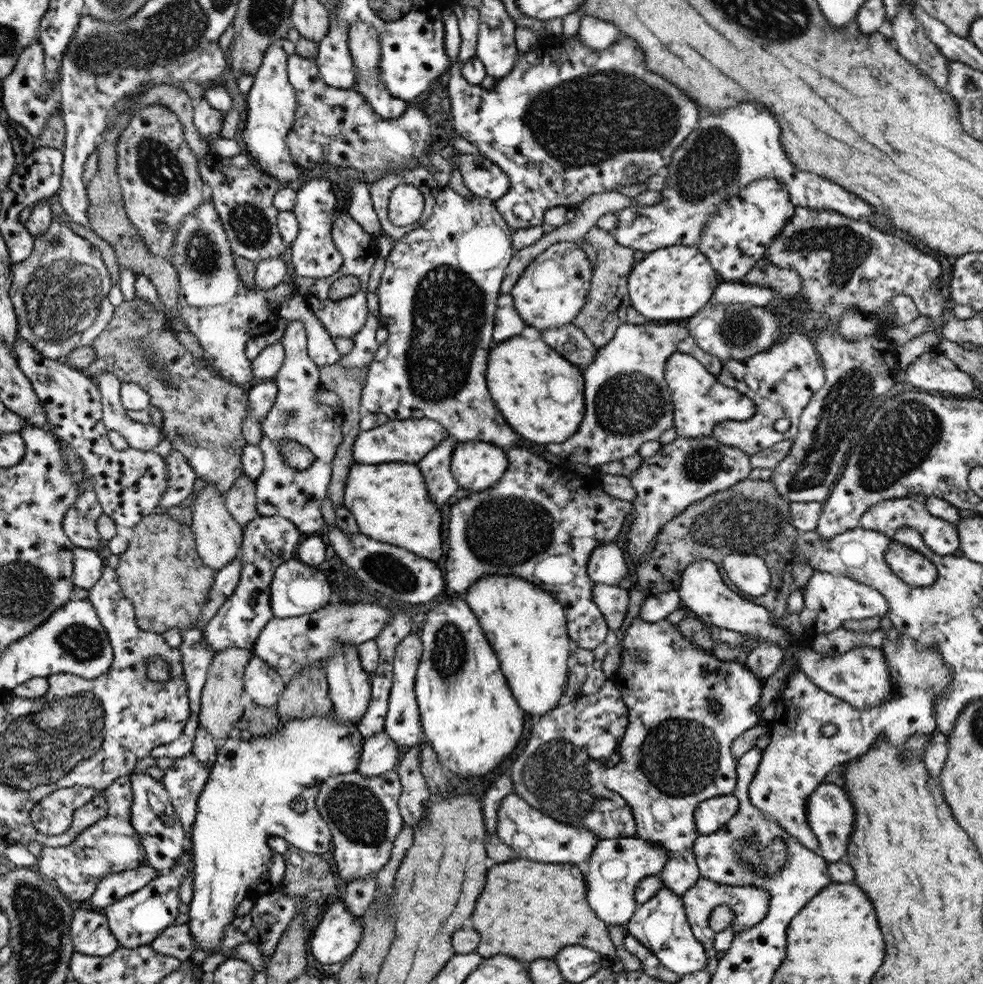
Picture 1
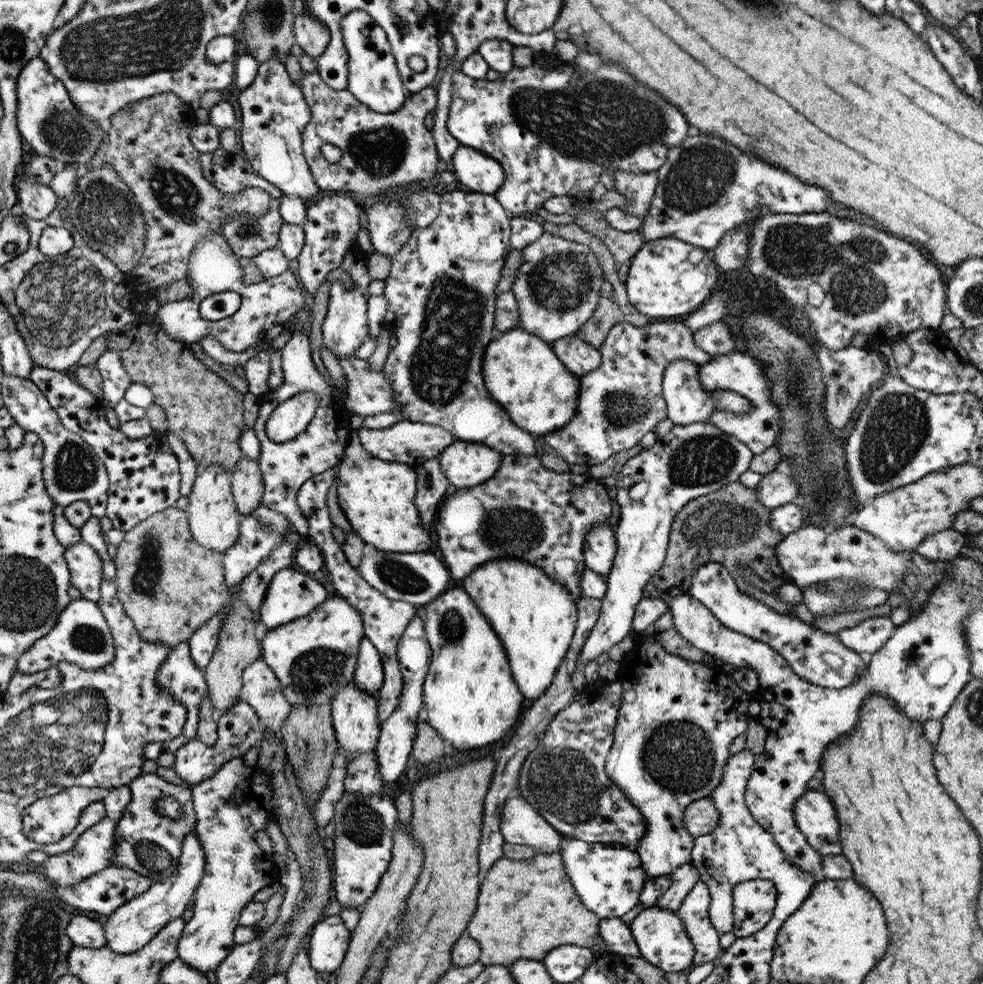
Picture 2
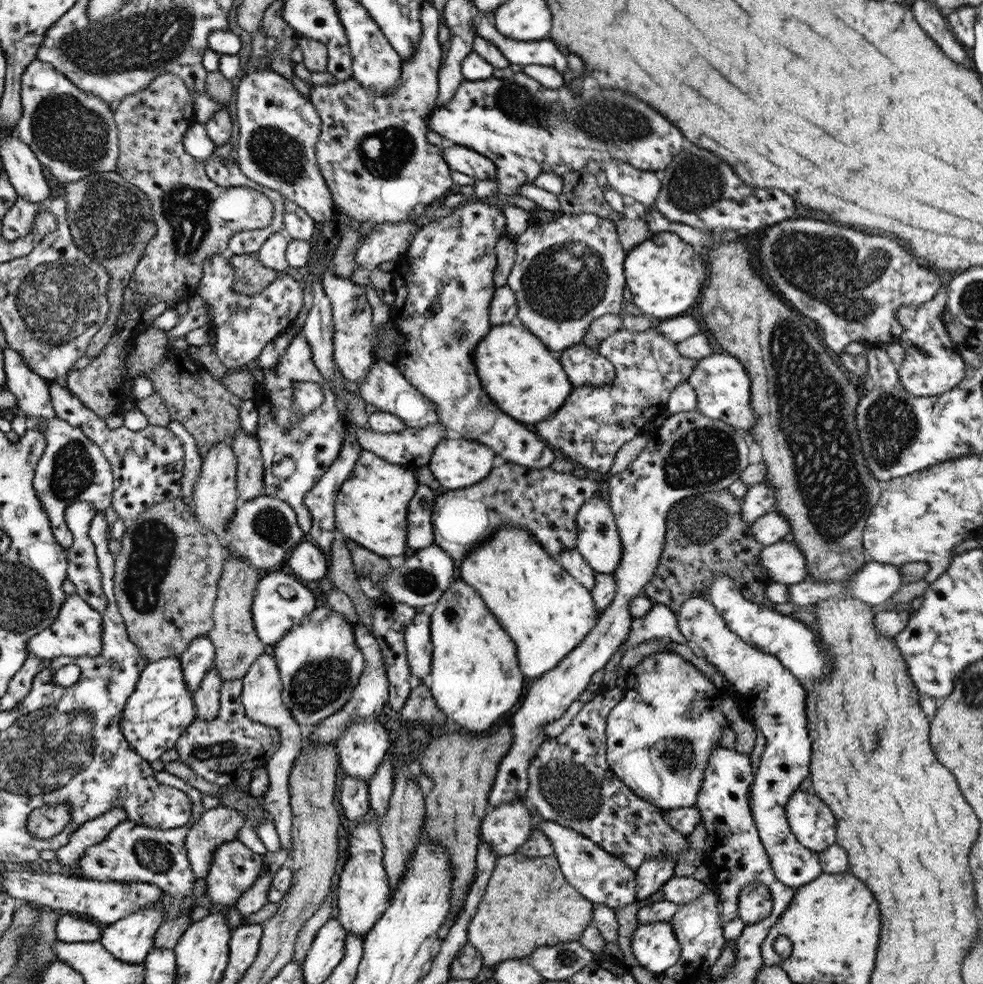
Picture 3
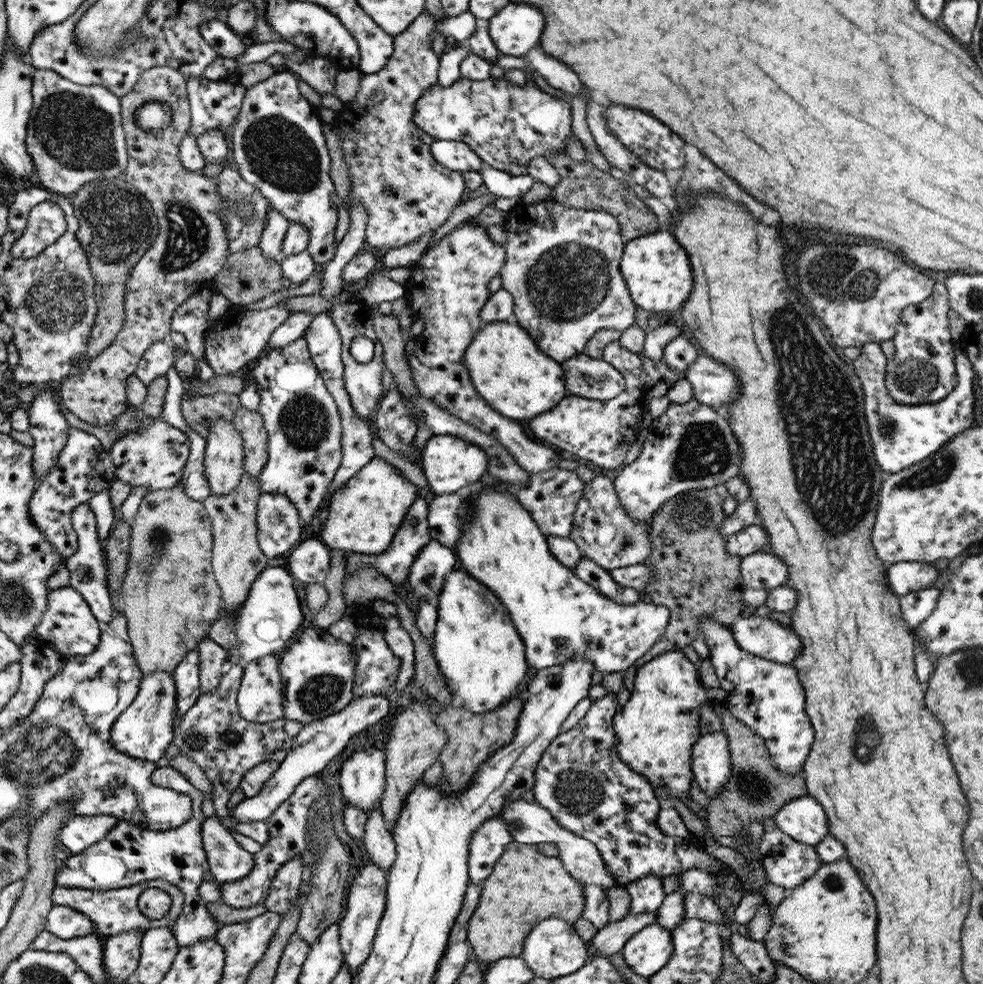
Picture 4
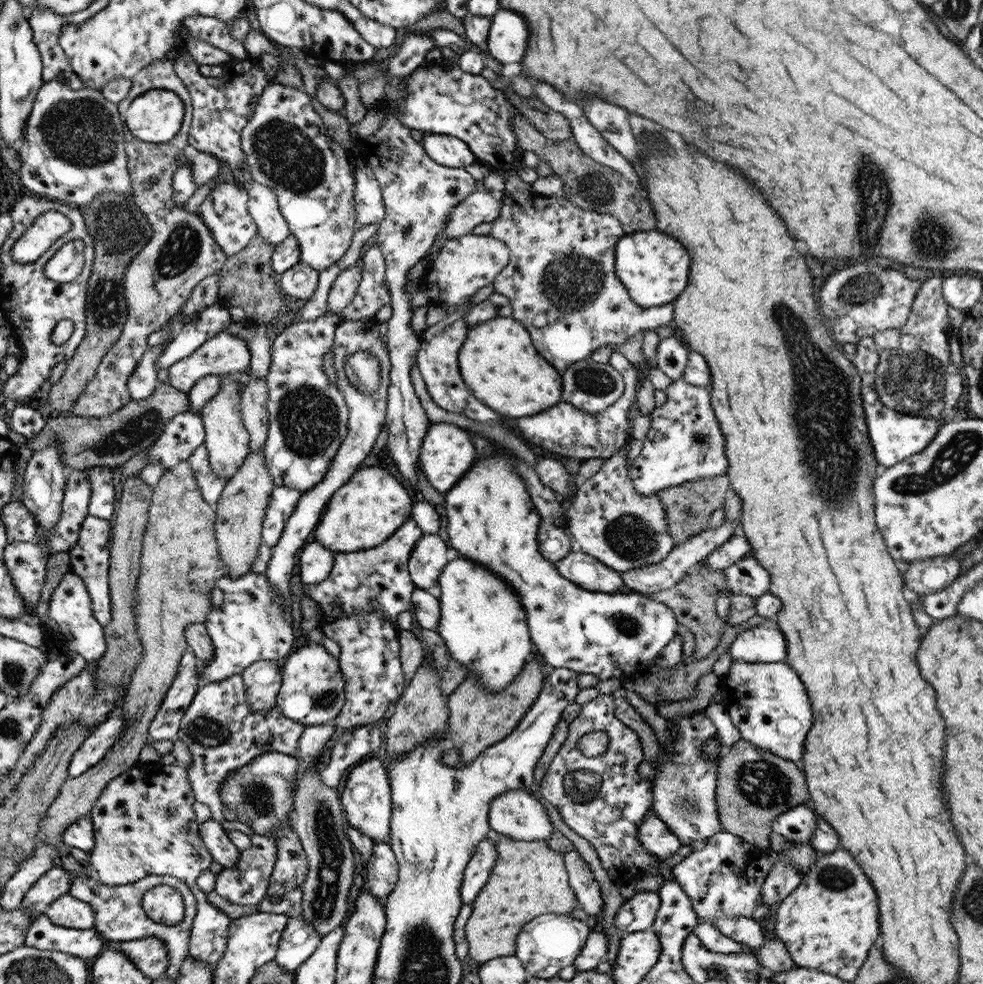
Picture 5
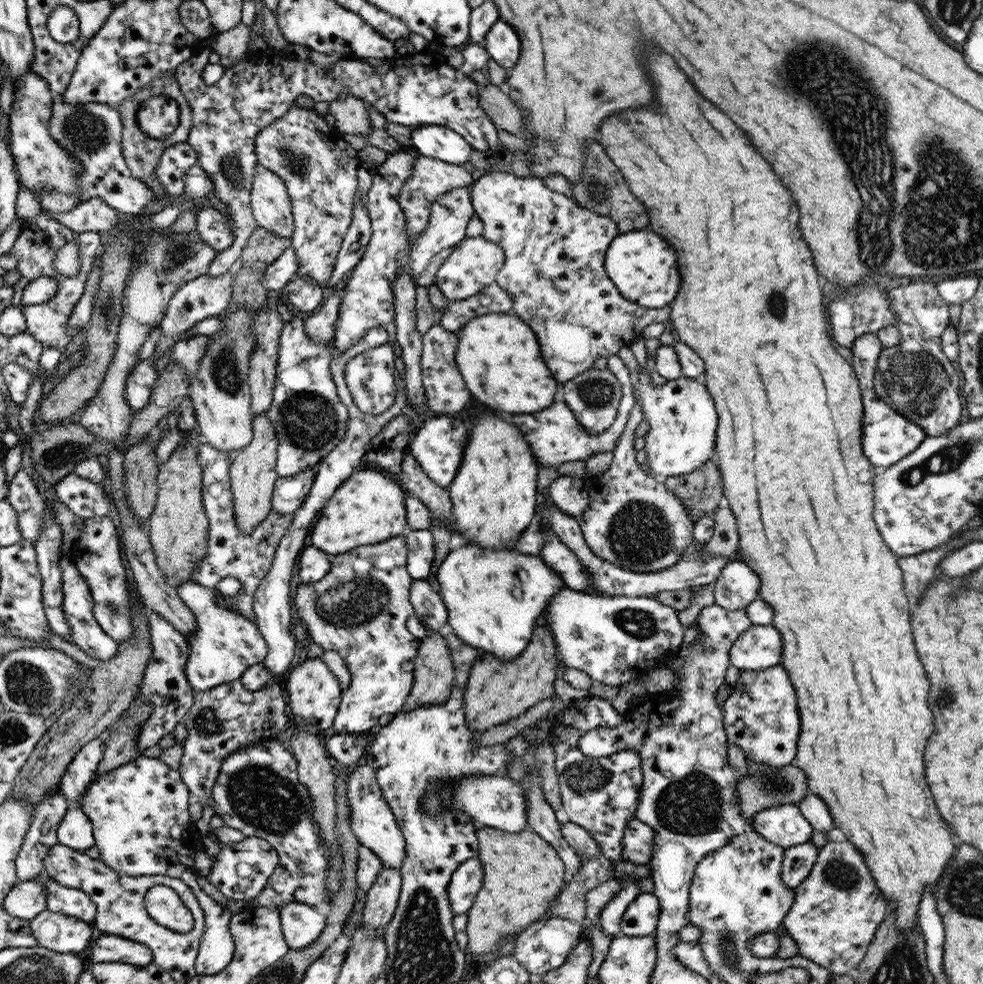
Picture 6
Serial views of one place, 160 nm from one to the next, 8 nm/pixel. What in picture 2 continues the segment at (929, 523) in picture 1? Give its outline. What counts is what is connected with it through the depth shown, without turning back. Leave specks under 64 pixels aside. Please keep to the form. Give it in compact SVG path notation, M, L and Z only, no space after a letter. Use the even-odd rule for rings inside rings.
M943 530L922 540L915 551L928 559L950 561L959 554L960 548L967 545L967 537L961 532Z

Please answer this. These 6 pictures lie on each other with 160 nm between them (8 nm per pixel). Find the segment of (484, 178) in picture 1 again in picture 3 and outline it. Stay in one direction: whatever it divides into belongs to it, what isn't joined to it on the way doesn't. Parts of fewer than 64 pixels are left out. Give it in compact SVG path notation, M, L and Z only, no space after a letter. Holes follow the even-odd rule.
M446 143L441 152L451 170L460 172L475 181L497 179L496 165L478 152L451 143Z

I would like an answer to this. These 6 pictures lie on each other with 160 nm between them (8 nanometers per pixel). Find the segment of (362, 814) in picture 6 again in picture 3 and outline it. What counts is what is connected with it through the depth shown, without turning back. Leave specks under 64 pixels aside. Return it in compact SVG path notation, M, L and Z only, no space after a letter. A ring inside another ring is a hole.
M359 718L349 722L336 742L340 766L347 776L369 782L391 746L388 730L377 719Z

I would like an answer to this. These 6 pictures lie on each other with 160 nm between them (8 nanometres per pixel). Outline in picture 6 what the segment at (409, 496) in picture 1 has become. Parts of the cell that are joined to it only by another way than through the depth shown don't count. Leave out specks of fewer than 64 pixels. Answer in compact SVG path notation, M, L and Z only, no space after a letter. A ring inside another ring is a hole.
M377 470L353 472L347 481L340 484L340 492L328 500L324 512L312 527L312 546L335 556L366 544L384 542L400 536L407 530L404 488L398 480Z

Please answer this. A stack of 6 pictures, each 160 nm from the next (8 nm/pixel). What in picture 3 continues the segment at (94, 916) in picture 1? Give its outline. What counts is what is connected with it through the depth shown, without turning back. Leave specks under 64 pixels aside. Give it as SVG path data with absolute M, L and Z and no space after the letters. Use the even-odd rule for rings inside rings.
M65 913L60 915L55 931L58 940L68 943L92 942L102 938L103 931L98 924Z

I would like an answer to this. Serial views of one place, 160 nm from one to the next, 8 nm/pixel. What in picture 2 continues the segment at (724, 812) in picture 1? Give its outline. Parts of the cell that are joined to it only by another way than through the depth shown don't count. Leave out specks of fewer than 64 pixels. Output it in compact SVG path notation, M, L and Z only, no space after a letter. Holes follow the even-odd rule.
M709 797L695 800L684 811L683 823L685 829L694 836L704 836L711 833L719 823L720 815Z

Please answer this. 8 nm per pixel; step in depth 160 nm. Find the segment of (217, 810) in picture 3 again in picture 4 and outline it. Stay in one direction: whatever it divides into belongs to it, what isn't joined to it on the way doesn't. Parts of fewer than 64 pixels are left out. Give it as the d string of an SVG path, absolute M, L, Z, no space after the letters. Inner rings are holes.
M386 695L358 696L335 715L304 724L302 731L295 737L294 746L288 756L279 764L279 770L265 783L263 790L258 795L244 798L234 809L229 810L232 818L236 822L266 821L287 798L294 794L296 787L304 779L319 774L332 759L338 757L354 735L367 730L372 724L376 724L388 712L390 712L390 701Z

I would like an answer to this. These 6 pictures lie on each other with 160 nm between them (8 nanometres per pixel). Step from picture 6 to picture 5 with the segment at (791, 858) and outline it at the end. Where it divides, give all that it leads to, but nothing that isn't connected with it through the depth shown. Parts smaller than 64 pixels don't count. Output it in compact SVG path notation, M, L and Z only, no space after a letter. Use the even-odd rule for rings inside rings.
M778 855L774 868L764 881L761 897L765 905L778 905L800 884L803 874L798 874L794 863L786 855Z

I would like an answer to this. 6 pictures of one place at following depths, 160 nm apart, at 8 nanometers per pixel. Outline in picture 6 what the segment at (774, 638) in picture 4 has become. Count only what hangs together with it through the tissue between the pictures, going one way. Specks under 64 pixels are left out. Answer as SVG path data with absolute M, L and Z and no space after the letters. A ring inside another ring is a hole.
M752 624L729 650L729 664L742 671L764 671L781 663L783 639L771 625Z

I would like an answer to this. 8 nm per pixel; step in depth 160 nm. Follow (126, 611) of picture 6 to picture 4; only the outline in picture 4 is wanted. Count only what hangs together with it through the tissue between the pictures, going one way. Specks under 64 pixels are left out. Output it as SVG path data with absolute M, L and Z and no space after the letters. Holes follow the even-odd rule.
M88 503L80 504L72 511L72 526L77 534L77 551L69 557L65 557L65 565L70 572L70 586L76 589L87 600L96 621L110 623L110 618L114 616L114 606L110 606L108 590L106 590L106 570L104 570L104 558L102 558L102 548L98 540L98 520L95 512L92 512Z

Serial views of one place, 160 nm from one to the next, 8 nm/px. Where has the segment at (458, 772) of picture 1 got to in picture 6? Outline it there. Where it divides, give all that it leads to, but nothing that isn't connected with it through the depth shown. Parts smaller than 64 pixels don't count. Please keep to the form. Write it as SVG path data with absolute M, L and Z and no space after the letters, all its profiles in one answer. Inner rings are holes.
M475 544L451 550L438 567L436 576L441 586L442 601L448 610L447 623L452 626L454 636L464 644L477 648L479 654L492 654L500 662L510 662L522 654L536 630L538 616L566 585L540 555L519 553L512 549L484 548Z

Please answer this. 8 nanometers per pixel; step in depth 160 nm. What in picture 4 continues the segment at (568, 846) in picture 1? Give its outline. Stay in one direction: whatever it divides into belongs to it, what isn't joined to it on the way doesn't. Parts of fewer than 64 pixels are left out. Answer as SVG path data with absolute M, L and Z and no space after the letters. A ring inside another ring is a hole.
M501 813L489 818L474 834L469 846L469 882L480 884L488 878L490 868L504 854L505 848L513 840L511 831L501 818Z

